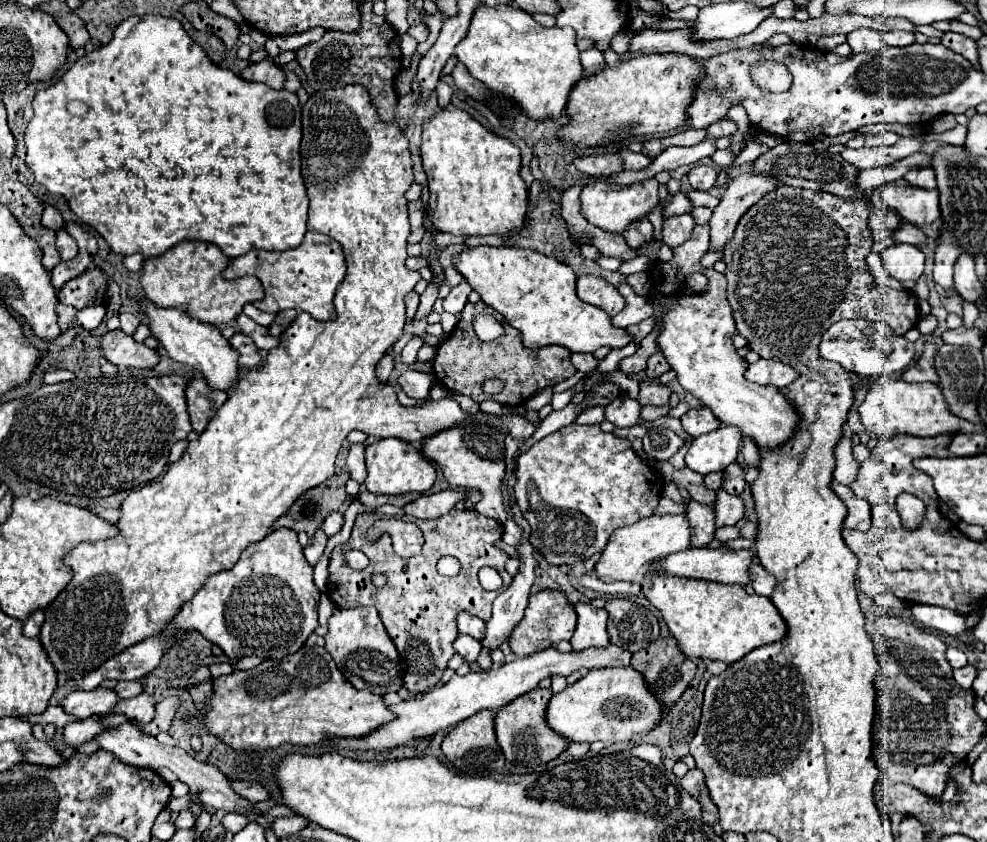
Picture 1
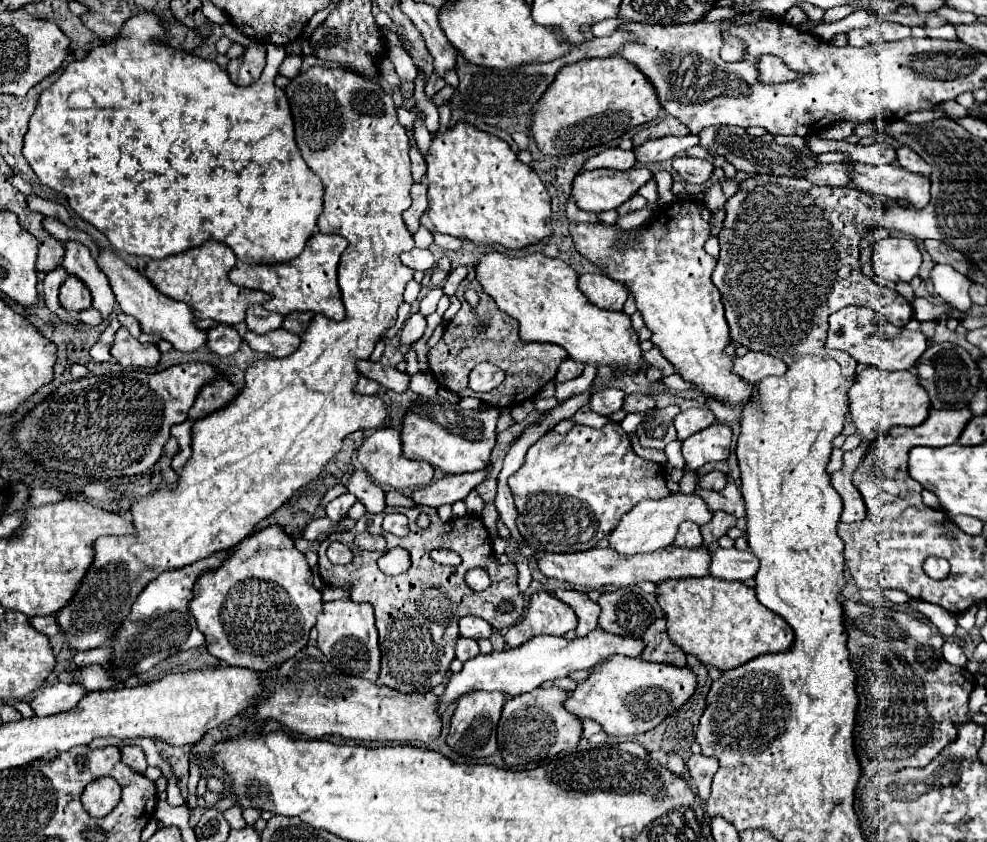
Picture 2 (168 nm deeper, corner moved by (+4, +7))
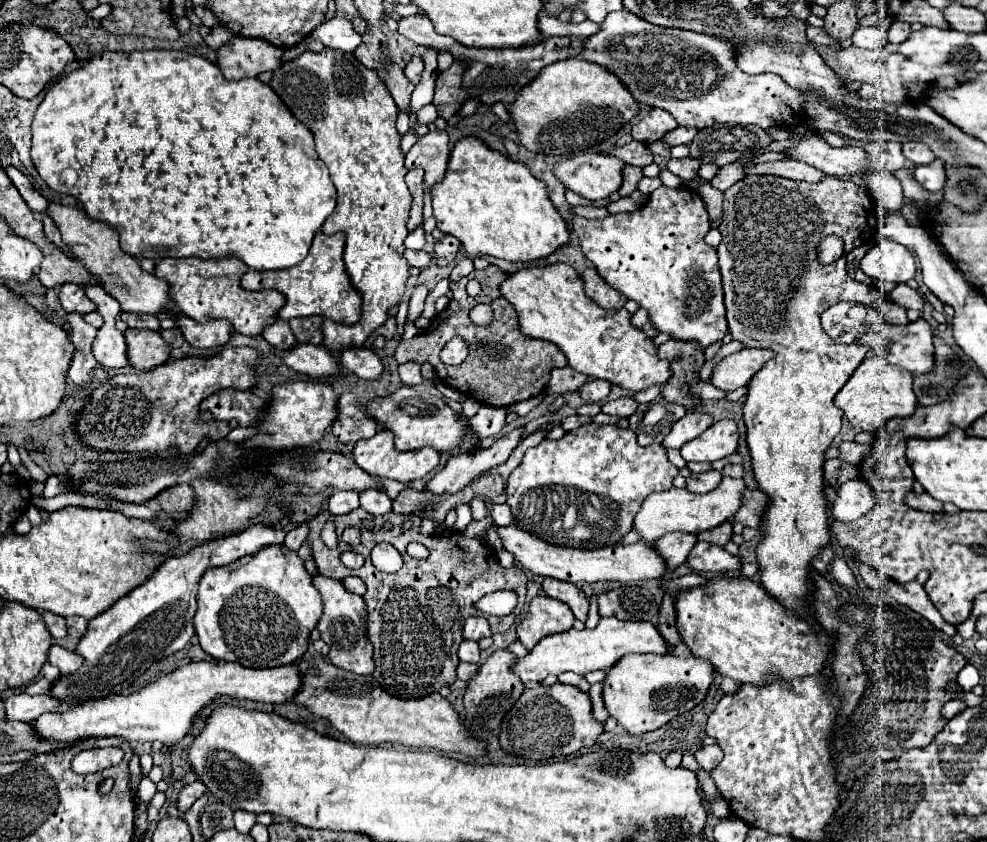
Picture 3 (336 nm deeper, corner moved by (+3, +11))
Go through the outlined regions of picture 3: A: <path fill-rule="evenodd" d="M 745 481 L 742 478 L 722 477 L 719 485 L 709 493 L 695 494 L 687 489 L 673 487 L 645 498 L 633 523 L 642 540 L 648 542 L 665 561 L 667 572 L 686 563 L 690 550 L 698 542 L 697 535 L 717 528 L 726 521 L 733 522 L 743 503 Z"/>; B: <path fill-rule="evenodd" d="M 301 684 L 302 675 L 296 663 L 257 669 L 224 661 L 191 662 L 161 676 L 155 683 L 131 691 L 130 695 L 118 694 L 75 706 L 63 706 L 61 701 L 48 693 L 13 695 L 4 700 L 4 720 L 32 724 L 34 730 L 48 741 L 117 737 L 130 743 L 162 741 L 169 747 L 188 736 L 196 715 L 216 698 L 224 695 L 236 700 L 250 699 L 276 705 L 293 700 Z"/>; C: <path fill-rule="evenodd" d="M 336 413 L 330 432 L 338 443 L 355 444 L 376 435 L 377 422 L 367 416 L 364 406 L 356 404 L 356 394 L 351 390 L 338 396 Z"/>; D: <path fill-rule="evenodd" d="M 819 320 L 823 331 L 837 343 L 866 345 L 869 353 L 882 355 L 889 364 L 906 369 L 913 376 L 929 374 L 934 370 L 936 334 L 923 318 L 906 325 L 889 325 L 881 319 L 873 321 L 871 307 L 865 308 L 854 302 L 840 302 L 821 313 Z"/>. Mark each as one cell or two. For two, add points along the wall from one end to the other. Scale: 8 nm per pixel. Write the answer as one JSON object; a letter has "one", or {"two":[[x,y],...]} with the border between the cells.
{"A":{"two":[[696,535],[675,530],[666,532],[649,543]]},"B":{"two":[[63,706],[55,711],[41,714],[32,723]]},"C":"one","D":"one"}

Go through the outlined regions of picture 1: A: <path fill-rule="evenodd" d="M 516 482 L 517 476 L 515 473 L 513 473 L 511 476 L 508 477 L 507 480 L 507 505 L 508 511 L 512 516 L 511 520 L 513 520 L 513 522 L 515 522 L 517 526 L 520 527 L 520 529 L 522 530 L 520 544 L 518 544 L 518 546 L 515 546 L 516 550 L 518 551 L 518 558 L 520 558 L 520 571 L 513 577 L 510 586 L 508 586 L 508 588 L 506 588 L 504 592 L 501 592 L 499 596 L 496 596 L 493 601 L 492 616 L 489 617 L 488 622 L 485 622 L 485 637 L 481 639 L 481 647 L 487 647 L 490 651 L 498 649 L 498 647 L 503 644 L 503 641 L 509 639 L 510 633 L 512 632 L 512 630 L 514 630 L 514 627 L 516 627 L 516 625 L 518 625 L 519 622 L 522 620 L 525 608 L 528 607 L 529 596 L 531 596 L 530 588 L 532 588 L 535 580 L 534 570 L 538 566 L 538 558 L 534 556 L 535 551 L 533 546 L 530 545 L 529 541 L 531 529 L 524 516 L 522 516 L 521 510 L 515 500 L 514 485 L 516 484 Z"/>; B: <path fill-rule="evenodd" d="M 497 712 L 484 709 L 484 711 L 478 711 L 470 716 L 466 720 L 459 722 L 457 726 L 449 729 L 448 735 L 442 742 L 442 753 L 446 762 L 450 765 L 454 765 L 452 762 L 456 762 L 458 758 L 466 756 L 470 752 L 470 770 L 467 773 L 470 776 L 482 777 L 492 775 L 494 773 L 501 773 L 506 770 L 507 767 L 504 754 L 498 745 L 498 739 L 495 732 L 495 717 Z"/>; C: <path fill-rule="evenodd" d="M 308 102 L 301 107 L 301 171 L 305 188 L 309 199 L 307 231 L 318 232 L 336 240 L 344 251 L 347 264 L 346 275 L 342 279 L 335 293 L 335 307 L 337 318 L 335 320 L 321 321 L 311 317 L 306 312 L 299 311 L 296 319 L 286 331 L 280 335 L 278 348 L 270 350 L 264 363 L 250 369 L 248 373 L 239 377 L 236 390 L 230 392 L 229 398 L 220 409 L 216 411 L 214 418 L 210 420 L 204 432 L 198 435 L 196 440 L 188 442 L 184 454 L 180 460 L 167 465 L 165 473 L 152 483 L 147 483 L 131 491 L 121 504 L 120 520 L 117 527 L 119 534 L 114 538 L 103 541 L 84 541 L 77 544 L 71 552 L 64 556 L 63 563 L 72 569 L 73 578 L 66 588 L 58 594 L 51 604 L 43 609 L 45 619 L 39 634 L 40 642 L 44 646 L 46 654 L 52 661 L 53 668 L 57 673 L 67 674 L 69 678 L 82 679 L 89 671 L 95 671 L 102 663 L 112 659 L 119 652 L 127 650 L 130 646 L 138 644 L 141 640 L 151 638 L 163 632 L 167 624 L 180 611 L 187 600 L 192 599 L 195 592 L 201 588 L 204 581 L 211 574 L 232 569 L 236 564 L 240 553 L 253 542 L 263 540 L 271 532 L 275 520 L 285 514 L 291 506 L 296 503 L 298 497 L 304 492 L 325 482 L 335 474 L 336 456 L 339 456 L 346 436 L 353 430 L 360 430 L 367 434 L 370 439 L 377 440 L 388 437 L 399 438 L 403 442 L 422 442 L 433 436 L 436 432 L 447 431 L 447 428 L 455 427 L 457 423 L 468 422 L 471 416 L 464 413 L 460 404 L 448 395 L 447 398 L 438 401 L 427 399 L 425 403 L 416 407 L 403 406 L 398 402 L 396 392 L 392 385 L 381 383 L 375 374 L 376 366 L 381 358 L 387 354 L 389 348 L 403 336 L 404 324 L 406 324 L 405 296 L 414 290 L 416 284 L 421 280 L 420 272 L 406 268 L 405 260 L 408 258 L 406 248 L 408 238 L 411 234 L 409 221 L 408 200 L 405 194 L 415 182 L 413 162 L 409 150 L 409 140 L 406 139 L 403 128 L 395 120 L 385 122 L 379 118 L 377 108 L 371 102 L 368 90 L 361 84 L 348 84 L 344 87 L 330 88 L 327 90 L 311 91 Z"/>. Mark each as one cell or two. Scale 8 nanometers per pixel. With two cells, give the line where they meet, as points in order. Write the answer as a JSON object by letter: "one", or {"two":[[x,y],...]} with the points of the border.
{"A":"one","B":"one","C":"one"}

